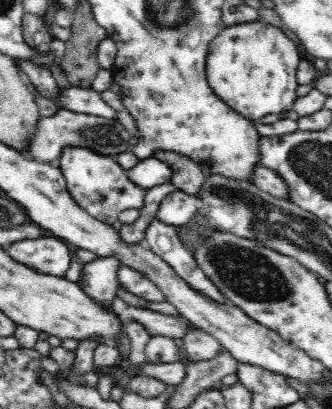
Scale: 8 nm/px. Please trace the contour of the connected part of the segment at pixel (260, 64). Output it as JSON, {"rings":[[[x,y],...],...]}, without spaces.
{"rings":[[[265,19],[249,20],[225,27],[213,39],[207,57],[207,79],[223,101],[243,117],[257,122],[265,115],[279,115],[293,109],[299,99],[295,71],[301,57],[306,57],[303,48],[285,29],[265,23]]]}

